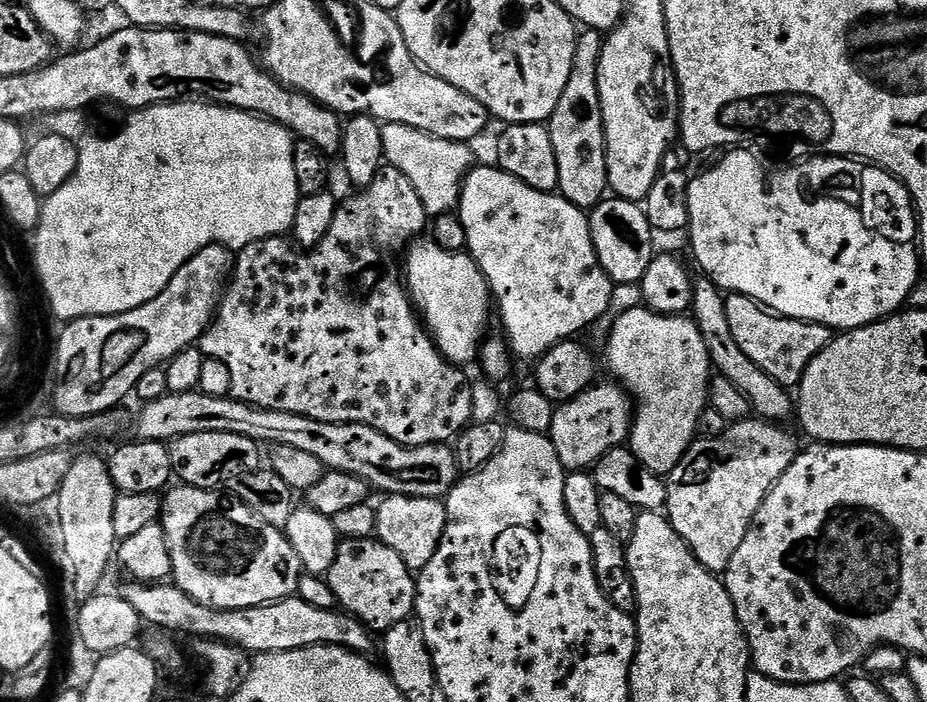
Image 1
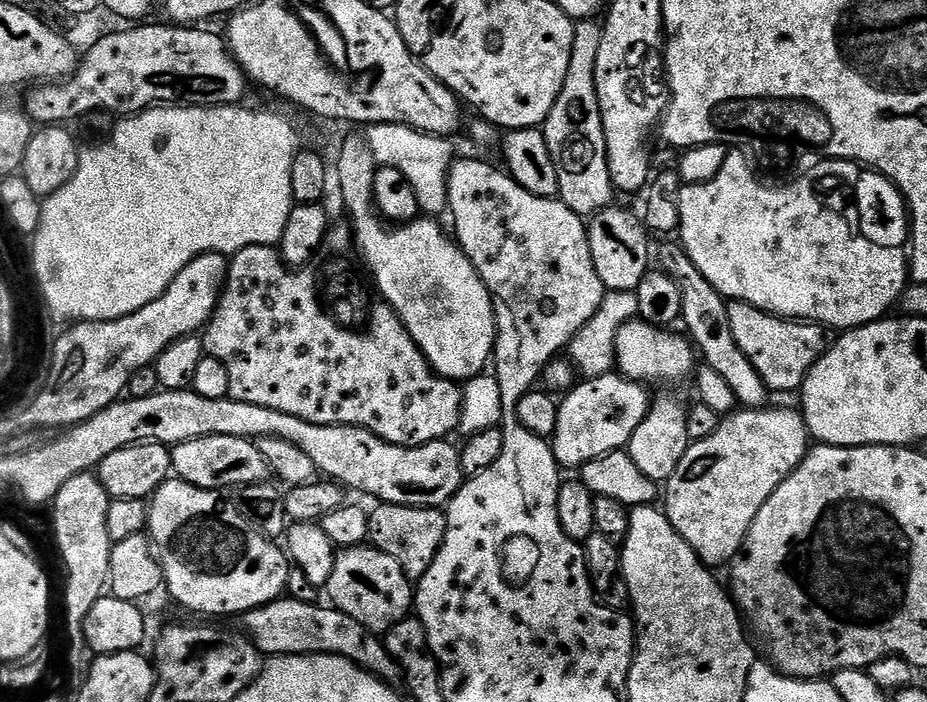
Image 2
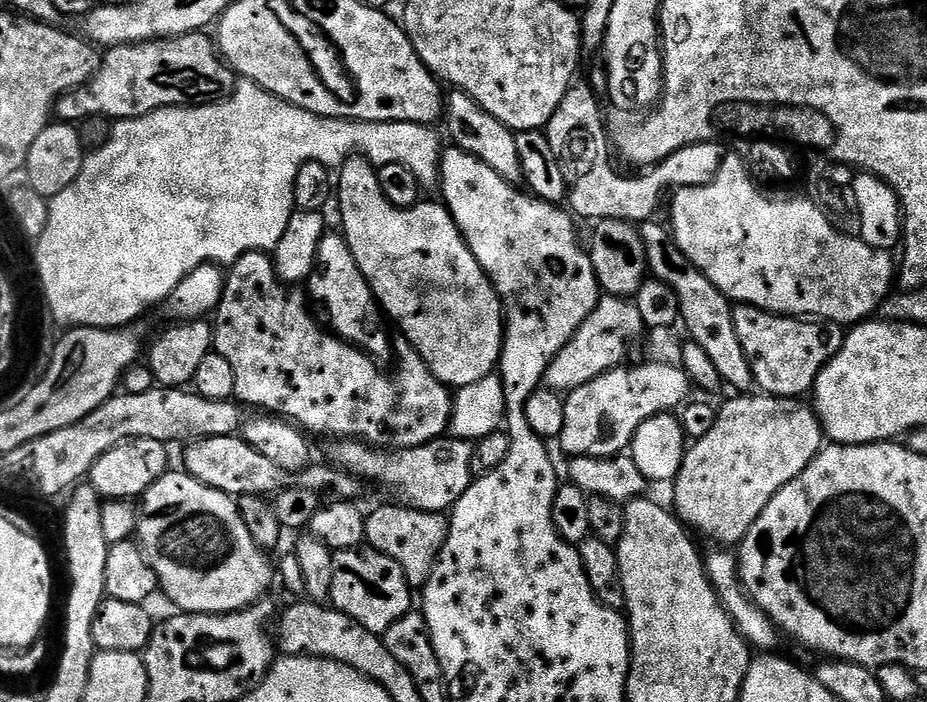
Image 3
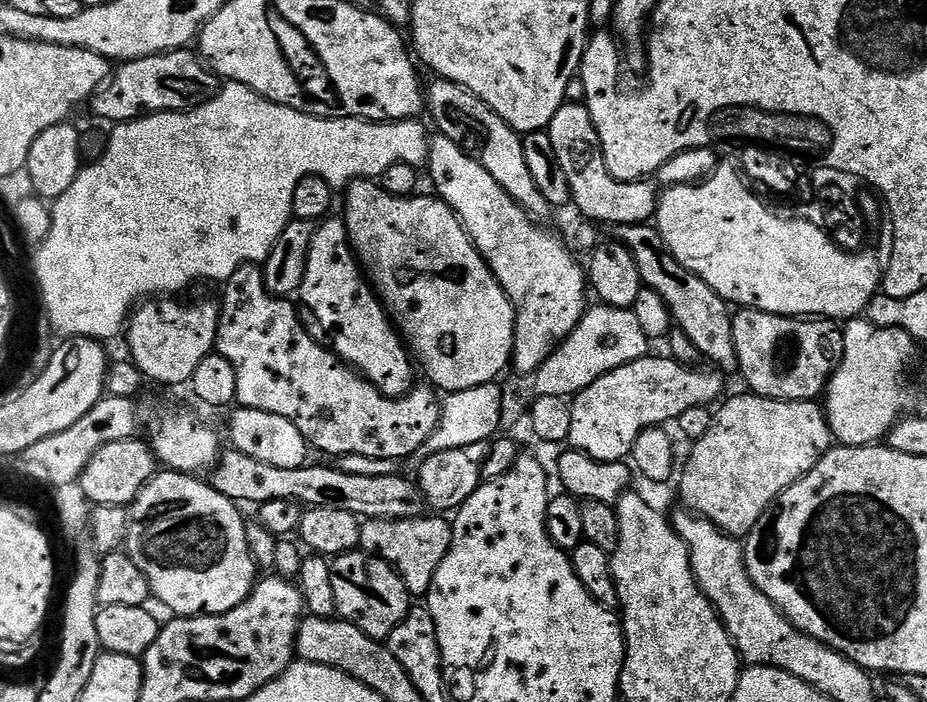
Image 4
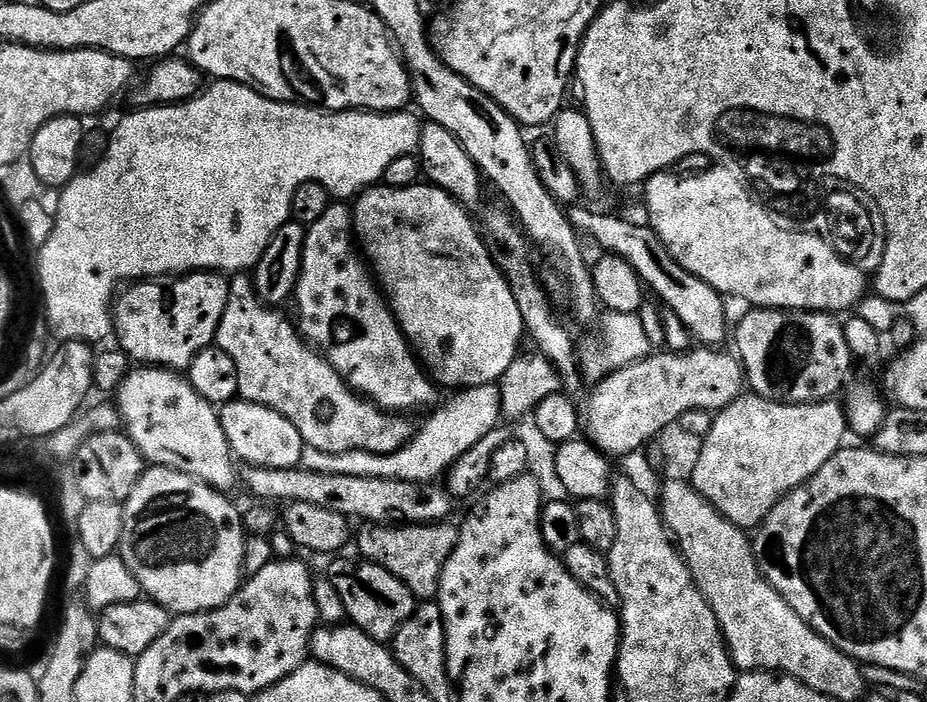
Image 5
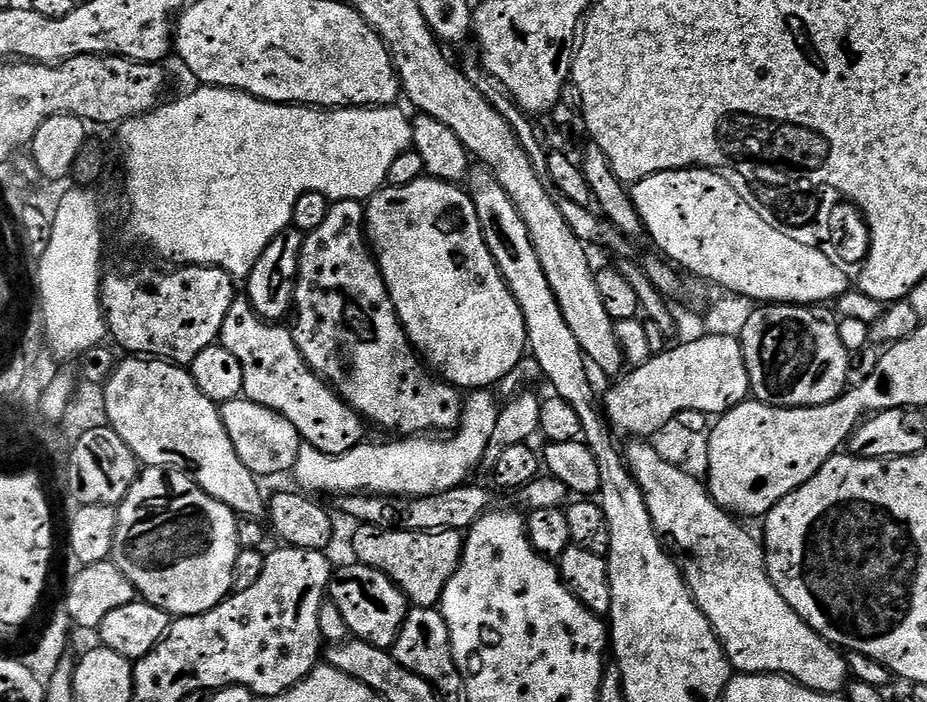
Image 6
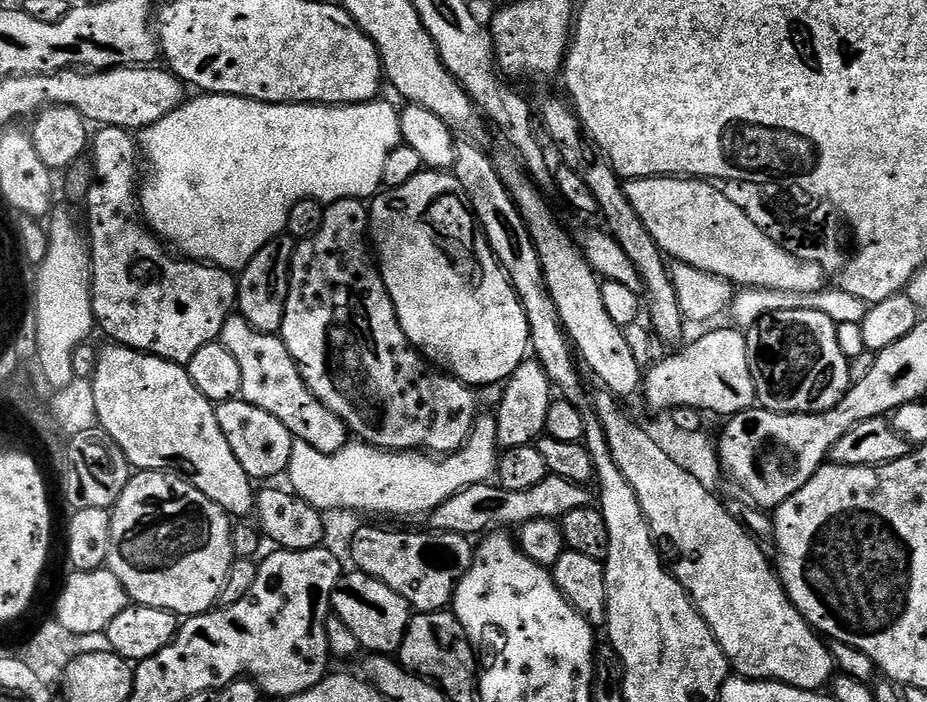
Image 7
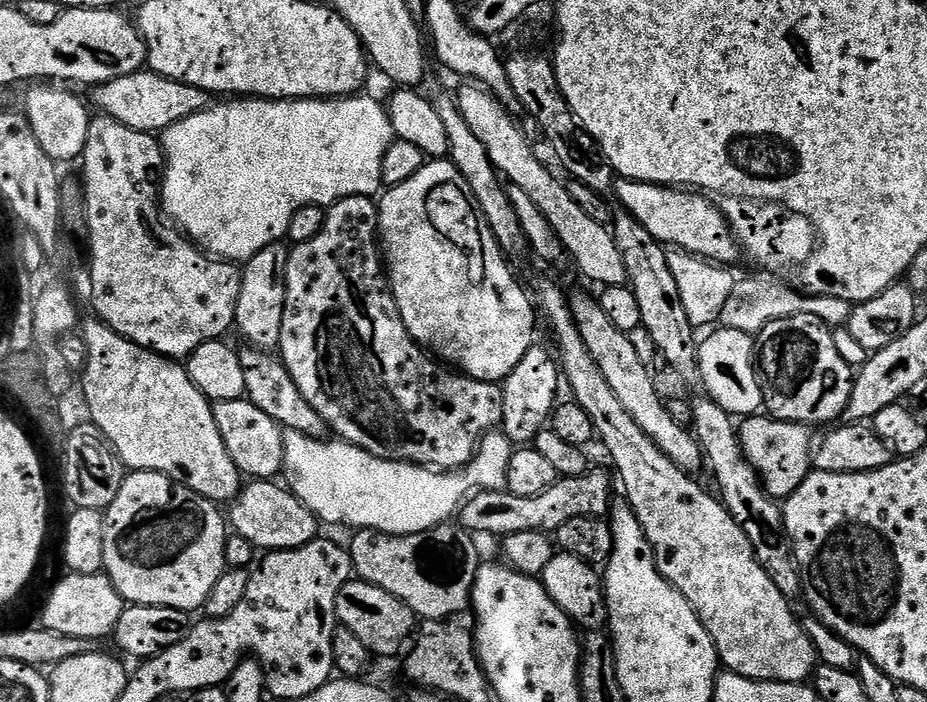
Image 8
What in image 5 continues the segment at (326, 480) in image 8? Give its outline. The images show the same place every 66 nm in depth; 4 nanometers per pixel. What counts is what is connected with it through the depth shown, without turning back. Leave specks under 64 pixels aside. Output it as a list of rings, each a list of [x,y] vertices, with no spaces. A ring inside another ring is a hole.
[[[499,383],[465,388],[449,396],[452,397],[444,405],[441,403],[431,413],[433,416],[425,422],[424,428],[422,424],[412,441],[394,454],[370,454],[369,452],[326,454],[322,450],[305,447],[303,467],[309,468],[311,472],[369,476],[370,478],[405,480],[419,484],[439,481],[453,464],[459,462],[462,454],[466,454],[474,446],[478,446],[478,442],[482,442],[482,438],[486,438],[486,434],[490,434],[490,430],[499,428],[502,424],[500,414],[502,394]]]

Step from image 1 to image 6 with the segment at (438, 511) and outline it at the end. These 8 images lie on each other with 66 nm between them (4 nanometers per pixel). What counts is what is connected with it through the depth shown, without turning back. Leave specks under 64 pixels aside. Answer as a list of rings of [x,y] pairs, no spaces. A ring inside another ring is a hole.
[[[369,524],[359,525],[352,536],[352,552],[357,561],[390,578],[404,591],[409,605],[434,608],[446,590],[446,582],[454,578],[464,553],[463,531],[444,528],[440,532],[403,532],[386,530]]]

